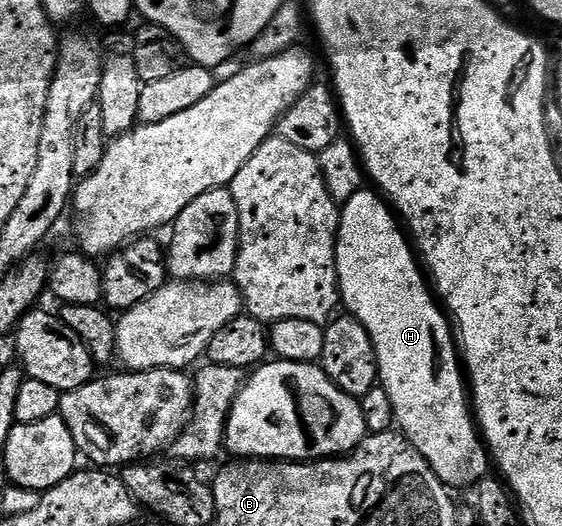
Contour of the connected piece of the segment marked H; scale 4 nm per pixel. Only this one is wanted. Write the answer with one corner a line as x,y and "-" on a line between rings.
360,189
358,195
343,202
340,210
340,230
336,236
336,270
343,308
348,308
345,310
356,317
362,327
366,327
374,343
376,362
380,368
378,381
383,385
386,395
390,395
390,403
394,403
399,432
425,457
428,466
445,485
453,490
460,489
463,485
479,486
489,476
490,453
470,412
470,397
466,392
466,377
462,372
453,326
445,310
438,304
405,230
396,226
397,218
393,210
379,192
371,193
370,189

